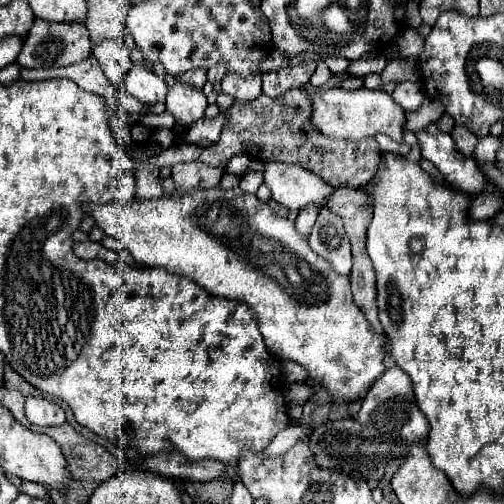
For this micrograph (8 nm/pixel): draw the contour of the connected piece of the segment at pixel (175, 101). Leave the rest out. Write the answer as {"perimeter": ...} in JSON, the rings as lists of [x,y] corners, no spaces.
{"perimeter":[[[181,79],[169,85],[165,103],[167,103],[167,111],[175,117],[177,125],[183,125],[183,127],[201,119],[207,107],[205,95],[199,89],[183,83]]]}

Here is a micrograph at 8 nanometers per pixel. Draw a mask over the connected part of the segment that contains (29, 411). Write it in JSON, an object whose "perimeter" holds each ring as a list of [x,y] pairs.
{"perimeter":[[[27,397],[27,403],[25,403],[25,415],[27,419],[33,423],[33,425],[61,425],[65,423],[65,411],[49,401],[49,399],[43,399],[43,397]]]}

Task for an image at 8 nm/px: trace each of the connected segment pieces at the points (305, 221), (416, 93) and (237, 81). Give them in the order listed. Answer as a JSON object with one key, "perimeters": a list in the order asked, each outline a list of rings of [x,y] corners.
{"perimeters":[[[[305,205],[305,207],[299,211],[295,225],[297,225],[297,231],[299,231],[301,235],[305,235],[305,237],[309,235],[309,229],[313,227],[317,213],[319,213],[319,207],[317,207],[317,205]]],[[[399,83],[395,87],[395,91],[391,93],[391,97],[405,109],[405,111],[415,111],[423,99],[425,99],[425,93],[419,85],[415,83]]],[[[227,73],[221,81],[223,93],[229,93],[241,101],[253,101],[261,95],[261,73],[253,73],[249,77],[241,77],[237,73]]]]}

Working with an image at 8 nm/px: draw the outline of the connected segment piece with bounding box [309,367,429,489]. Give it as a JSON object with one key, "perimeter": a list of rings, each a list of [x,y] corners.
{"perimeter":[[[399,367],[387,369],[369,389],[355,419],[329,421],[311,433],[309,449],[315,461],[327,469],[341,469],[369,481],[375,489],[389,489],[389,479],[403,461],[409,445],[427,439],[429,421],[415,403],[411,381]]]}

